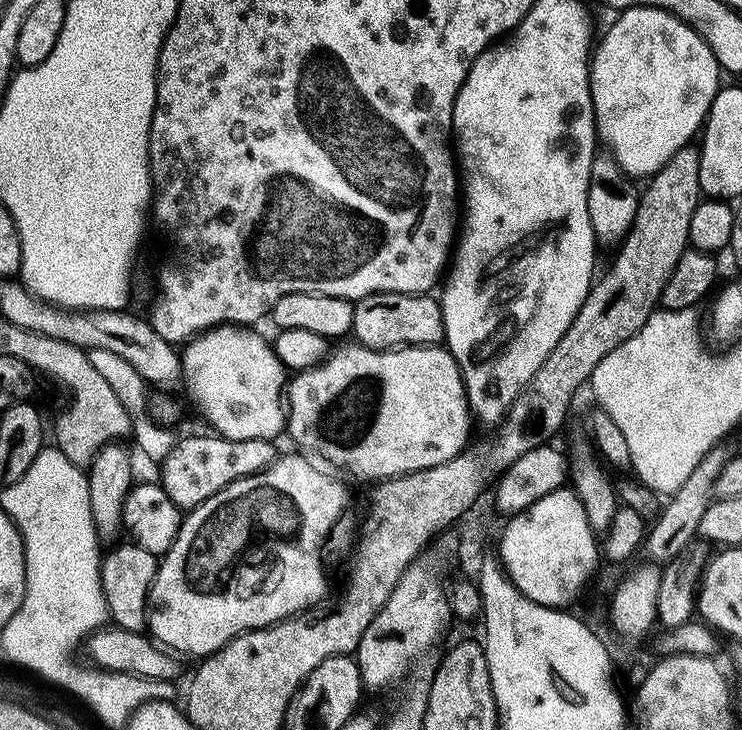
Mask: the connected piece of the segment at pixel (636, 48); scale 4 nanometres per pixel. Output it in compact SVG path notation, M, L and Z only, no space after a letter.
M626 8L619 13L620 16L604 32L604 37L599 37L594 51L590 56L590 83L592 85L592 108L596 112L596 130L601 141L609 144L610 155L618 162L618 166L633 178L650 178L659 168L666 166L670 158L678 149L685 147L692 135L701 131L702 125L707 121L708 111L714 102L717 92L722 87L722 73L710 46L702 42L702 38L690 25L682 23L677 16L670 12L663 12L661 8Z

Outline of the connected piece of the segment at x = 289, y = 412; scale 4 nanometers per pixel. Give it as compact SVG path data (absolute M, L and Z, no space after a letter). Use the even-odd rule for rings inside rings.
M349 342L341 348L333 347L320 364L304 371L297 371L286 384L286 432L292 435L292 440L300 450L312 453L310 446L310 430L314 434L314 418L344 418L344 465L339 471L344 474L357 476L360 480L379 482L390 480L397 476L409 476L412 472L425 472L427 468L438 466L450 458L460 455L469 447L468 435L472 432L474 417L468 407L468 395L464 389L464 379L460 373L458 362L448 353L447 347L424 348L425 346L405 346L402 348L367 348L364 344Z

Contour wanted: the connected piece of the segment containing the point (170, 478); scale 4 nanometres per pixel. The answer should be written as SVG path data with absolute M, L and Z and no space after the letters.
M207 435L188 436L185 440L177 439L170 454L166 454L166 458L159 465L160 487L166 490L168 497L182 510L198 507L202 502L206 502L206 498L218 494L218 490L230 486L230 482L243 476L258 474L278 458L275 448L277 445L270 440L231 440L225 436Z

